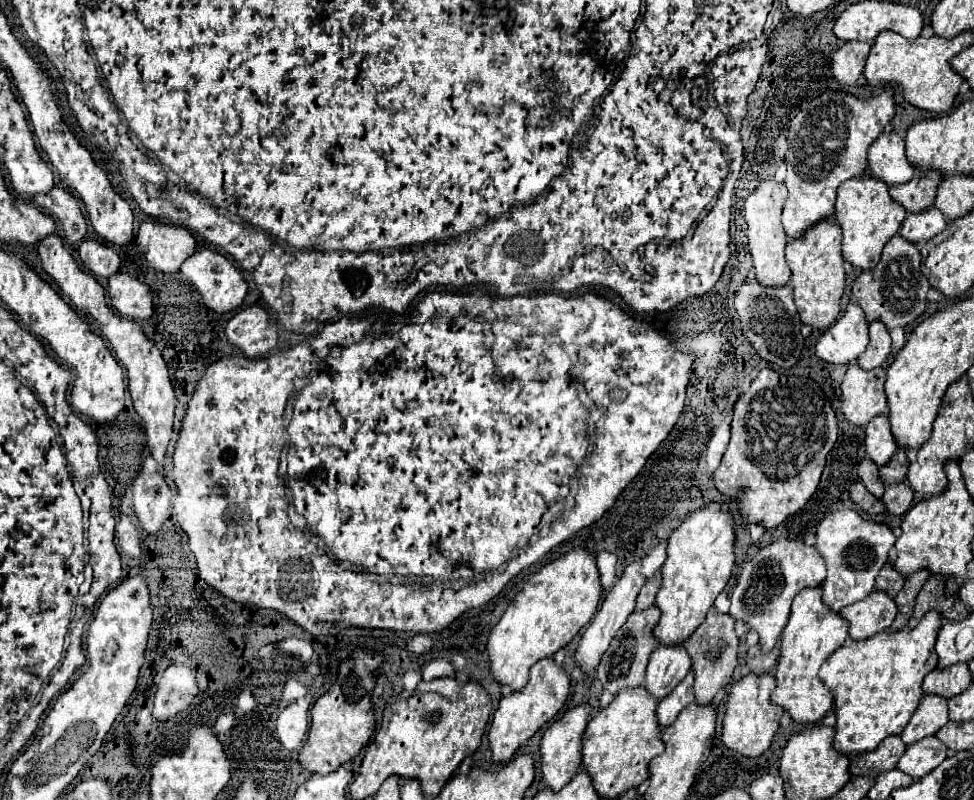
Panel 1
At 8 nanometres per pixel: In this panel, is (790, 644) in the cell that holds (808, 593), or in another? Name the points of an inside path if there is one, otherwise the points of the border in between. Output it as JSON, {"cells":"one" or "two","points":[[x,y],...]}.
{"cells":"one","points":[[789,643]]}

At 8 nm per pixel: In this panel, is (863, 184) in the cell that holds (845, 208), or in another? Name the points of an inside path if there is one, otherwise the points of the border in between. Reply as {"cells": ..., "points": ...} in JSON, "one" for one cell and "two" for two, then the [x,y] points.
{"cells":"one","points":[[860,203]]}

